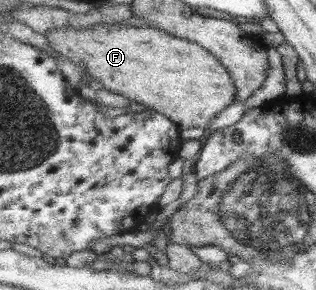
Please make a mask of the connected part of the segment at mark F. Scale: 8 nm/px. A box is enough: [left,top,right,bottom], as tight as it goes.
[45,23,237,130]

